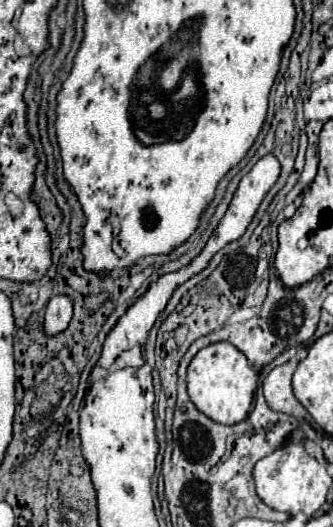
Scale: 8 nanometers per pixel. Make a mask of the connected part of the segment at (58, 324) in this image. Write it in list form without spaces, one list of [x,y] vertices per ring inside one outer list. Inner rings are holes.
[[[65,295],[53,297],[45,309],[45,323],[43,323],[45,335],[53,337],[53,335],[63,333],[71,321],[71,315],[73,315],[71,299]]]

